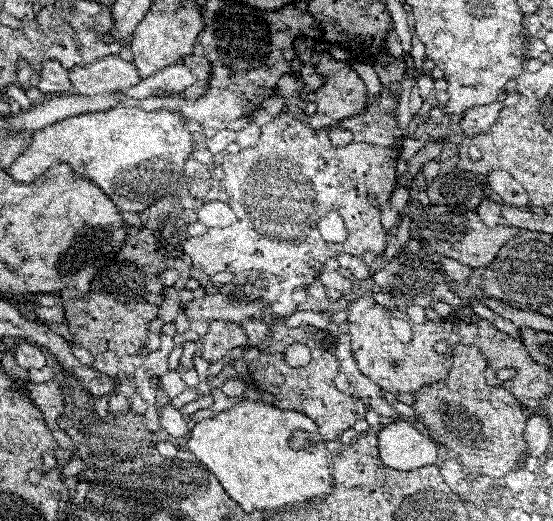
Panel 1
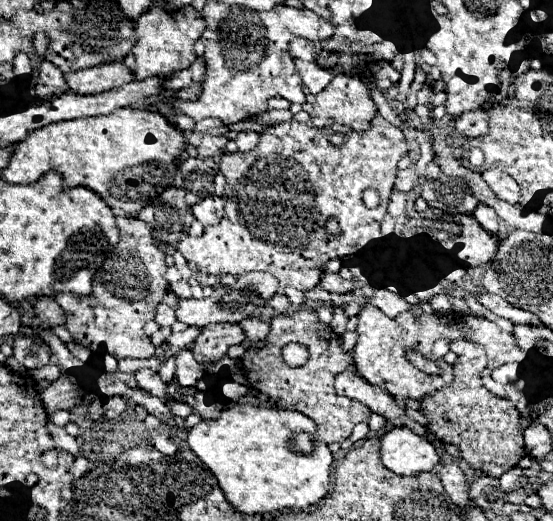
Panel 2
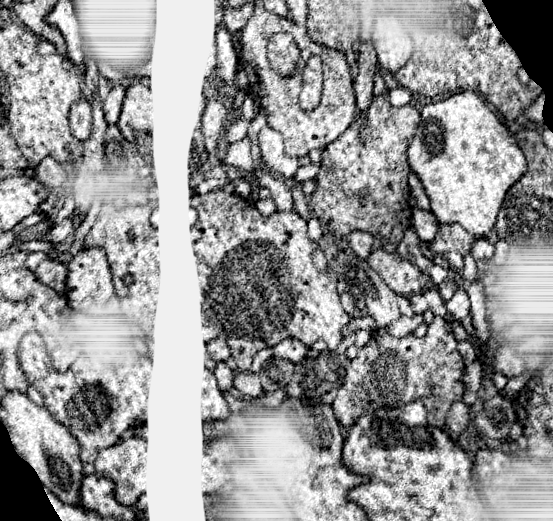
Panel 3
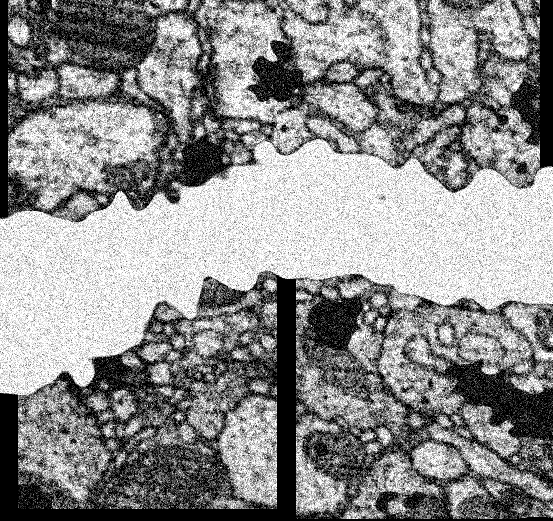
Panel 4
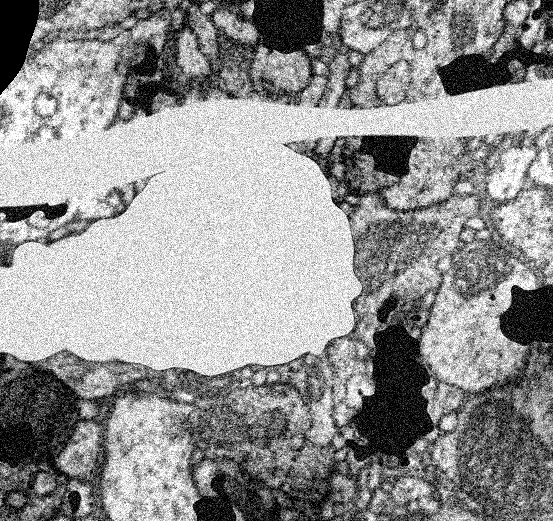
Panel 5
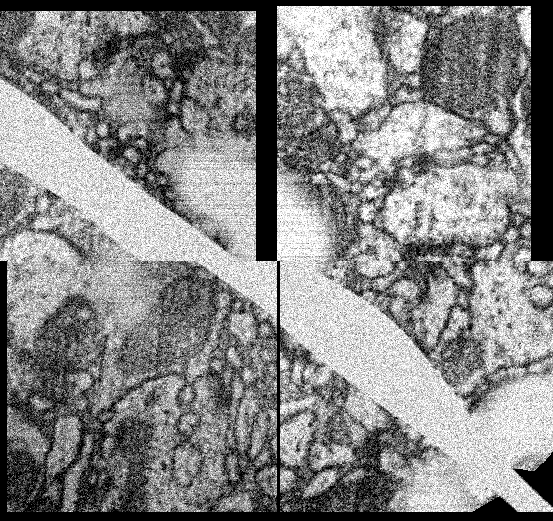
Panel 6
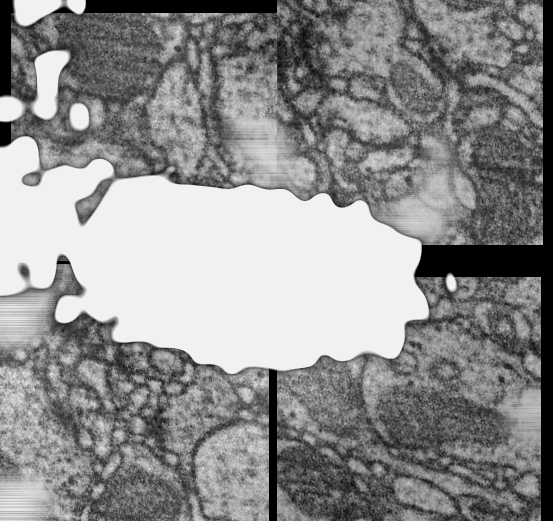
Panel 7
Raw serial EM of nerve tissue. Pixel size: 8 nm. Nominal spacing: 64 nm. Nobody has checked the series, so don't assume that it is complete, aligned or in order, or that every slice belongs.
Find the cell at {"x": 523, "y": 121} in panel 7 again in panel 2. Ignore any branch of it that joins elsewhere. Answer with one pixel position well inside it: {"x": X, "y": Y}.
{"x": 482, "y": 33}

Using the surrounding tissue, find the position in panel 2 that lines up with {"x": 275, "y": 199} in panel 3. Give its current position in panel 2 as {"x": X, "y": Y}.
{"x": 338, "y": 280}

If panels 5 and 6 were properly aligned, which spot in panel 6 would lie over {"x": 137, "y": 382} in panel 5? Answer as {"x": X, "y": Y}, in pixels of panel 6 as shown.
{"x": 379, "y": 127}

